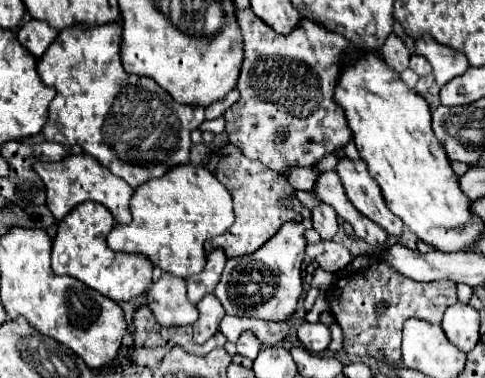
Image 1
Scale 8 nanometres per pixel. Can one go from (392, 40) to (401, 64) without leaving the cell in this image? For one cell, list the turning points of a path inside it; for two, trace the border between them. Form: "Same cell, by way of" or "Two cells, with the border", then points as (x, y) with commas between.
Same cell, by way of (393, 57)

